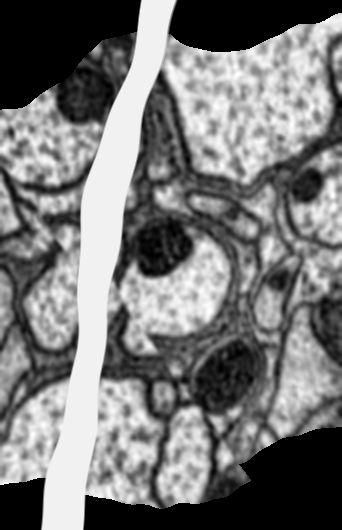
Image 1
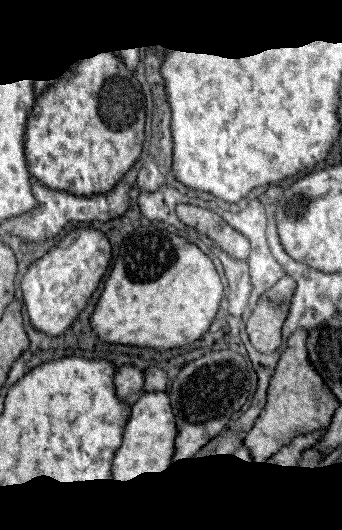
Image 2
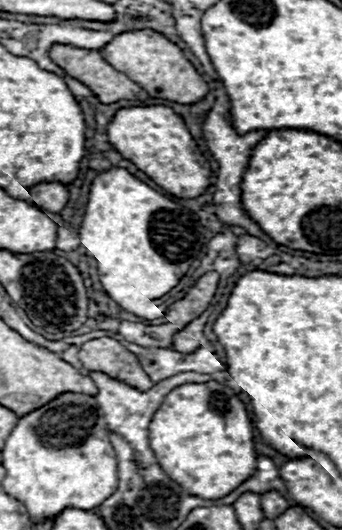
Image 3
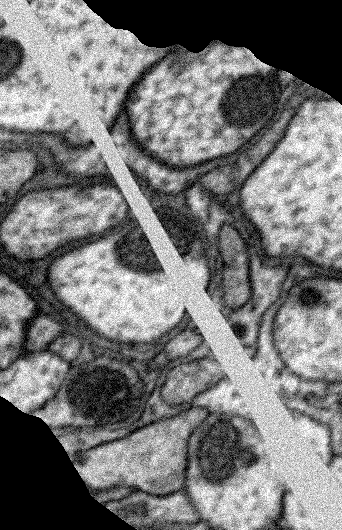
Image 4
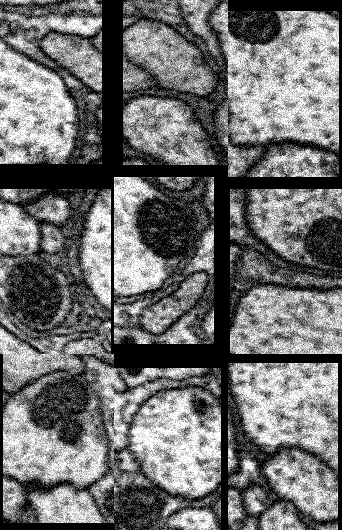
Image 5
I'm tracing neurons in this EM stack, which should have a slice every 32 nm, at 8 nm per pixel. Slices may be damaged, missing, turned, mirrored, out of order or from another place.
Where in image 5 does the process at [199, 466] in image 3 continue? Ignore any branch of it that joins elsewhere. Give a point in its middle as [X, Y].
[182, 439]

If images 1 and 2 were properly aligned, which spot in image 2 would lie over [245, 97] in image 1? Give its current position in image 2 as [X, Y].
[239, 111]

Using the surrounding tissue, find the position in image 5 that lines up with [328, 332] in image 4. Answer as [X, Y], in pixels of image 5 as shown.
[183, 443]

